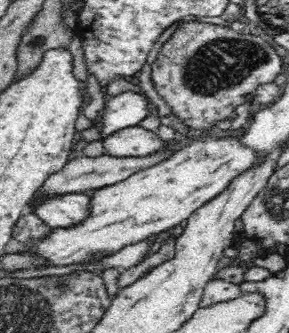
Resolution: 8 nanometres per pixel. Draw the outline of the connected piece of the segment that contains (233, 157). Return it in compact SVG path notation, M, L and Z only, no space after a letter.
M238 136L204 140L192 140L186 146L175 151L167 160L149 166L129 176L125 180L103 188L98 188L91 196L91 210L85 222L73 228L53 228L53 232L43 240L31 240L31 244L22 252L30 252L34 256L46 258L49 267L64 267L71 264L87 263L99 256L111 256L125 246L142 242L155 234L163 235L188 220L201 205L209 203L214 196L220 195L236 176L262 163L264 158L253 150L242 145Z

